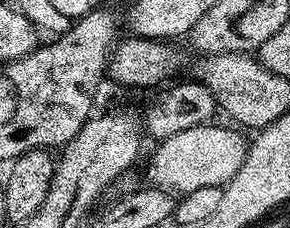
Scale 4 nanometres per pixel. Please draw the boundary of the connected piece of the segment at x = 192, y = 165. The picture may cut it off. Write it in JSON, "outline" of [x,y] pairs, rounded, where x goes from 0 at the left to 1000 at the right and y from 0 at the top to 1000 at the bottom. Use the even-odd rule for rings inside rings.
{"outline":[[[717,544],[683,553],[679,561],[652,561],[652,579],[610,579],[610,596],[583,596],[559,610],[545,627],[548,640],[521,675],[521,697],[507,711],[507,781],[503,789],[524,820],[586,842],[603,860],[628,860],[652,842],[669,842],[679,825],[721,825],[724,816],[779,816],[783,794],[817,754],[817,737],[831,737],[831,719],[852,680],[859,636],[855,610],[834,605],[821,588],[821,566],[783,553],[741,553],[745,544]]]}

